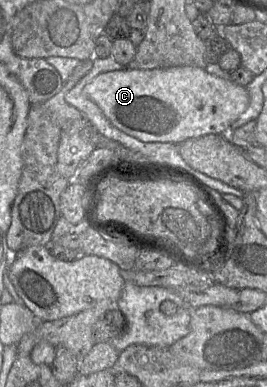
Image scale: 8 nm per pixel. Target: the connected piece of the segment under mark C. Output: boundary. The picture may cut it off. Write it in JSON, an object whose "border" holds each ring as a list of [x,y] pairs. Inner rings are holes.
{"border":[[[176,66],[170,68],[159,68],[151,70],[129,69],[124,67],[121,70],[103,72],[93,78],[83,88],[84,95],[93,101],[105,115],[105,117],[119,130],[144,142],[160,142],[180,144],[183,141],[208,134],[227,134],[230,126],[247,109],[249,105],[249,93],[246,86],[234,83],[230,78],[222,78],[212,75],[205,68],[196,66]]]}

